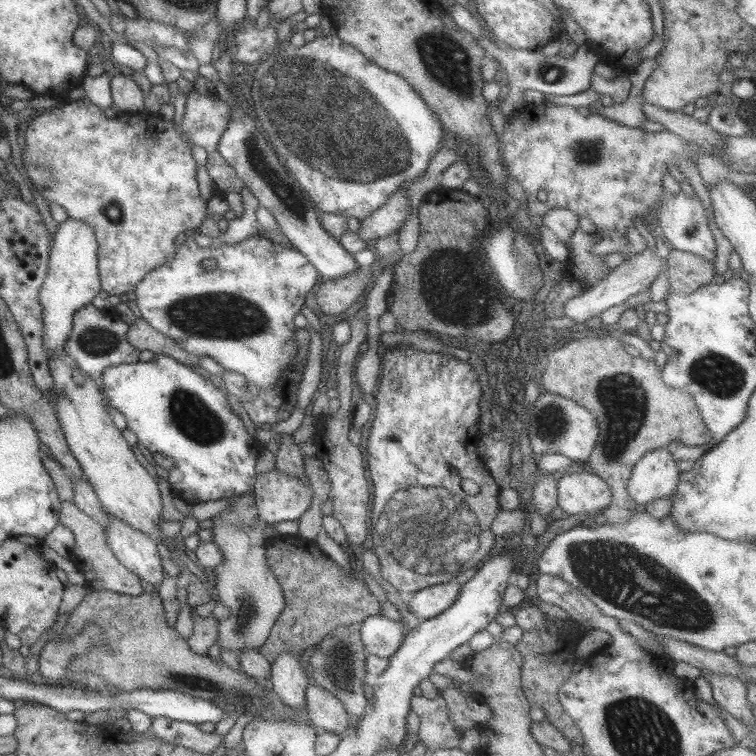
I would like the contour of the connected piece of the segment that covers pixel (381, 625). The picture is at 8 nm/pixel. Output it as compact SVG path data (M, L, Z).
M383 615L367 616L359 624L359 637L365 651L369 655L389 659L399 649L406 633L399 621L391 620Z

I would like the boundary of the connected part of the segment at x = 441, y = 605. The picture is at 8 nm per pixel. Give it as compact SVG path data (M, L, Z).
M451 581L434 584L417 590L405 597L407 608L411 614L422 619L430 619L449 608L459 594L460 585Z

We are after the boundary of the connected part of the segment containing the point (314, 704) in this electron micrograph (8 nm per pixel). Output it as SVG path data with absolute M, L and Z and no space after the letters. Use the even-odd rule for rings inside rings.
M310 683L305 690L305 701L308 720L313 728L339 736L346 733L348 715L335 696Z

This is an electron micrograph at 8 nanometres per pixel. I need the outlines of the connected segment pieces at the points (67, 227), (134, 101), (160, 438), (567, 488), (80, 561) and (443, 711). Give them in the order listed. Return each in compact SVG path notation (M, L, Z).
M68 217L56 227L50 243L47 275L39 289L39 305L42 311L44 352L61 352L65 338L72 328L72 315L89 305L100 290L97 264L97 242L91 227Z
M121 73L110 78L112 104L118 110L133 114L144 112L144 92L139 89L130 75Z
M155 354L147 362L121 363L105 369L101 392L106 402L124 416L126 428L135 433L149 453L172 459L175 467L168 470L167 481L173 495L185 503L194 505L253 490L255 463L261 446L257 439L247 433L237 414L231 411L224 391L195 373L192 367L161 354Z
M588 469L581 472L569 472L560 476L557 480L557 506L567 514L581 514L591 516L594 511L604 510L611 502L611 489L602 478L589 472Z
M69 500L60 502L60 512L58 524L69 527L75 537L75 544L71 550L72 561L74 566L84 576L85 581L92 583L93 588L97 590L108 590L116 593L126 595L141 595L141 584L139 577L135 576L133 572L129 572L113 555L111 549L107 547L105 541L105 531L103 527L99 526L97 522L91 520L87 514L81 512Z
M414 695L409 706L410 710L419 717L420 726L416 740L424 744L427 751L459 746L462 730L449 721L447 705L440 695L433 700Z

